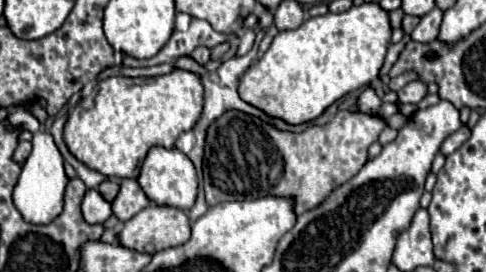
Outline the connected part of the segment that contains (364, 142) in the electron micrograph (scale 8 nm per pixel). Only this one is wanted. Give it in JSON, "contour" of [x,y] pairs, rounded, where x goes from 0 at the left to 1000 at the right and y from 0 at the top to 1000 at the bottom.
{"contour":[[[467,404],[426,471],[426,522],[418,574],[418,684],[422,684],[426,750],[442,757],[467,735],[525,735],[545,721],[574,721],[574,728],[599,728],[607,787],[623,787],[644,757],[660,750],[669,713],[677,713],[685,684],[698,684],[702,669],[714,669],[726,640],[735,640],[735,625],[759,588],[755,544],[780,507],[780,485],[788,471],[792,449],[780,426],[702,404],[677,456],[669,463],[640,456],[632,478],[607,493],[574,478],[525,426],[508,426],[488,404]]]}

